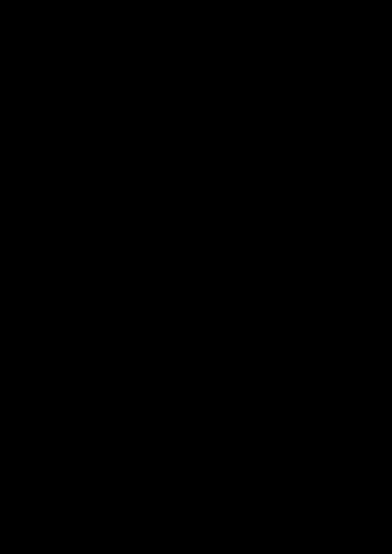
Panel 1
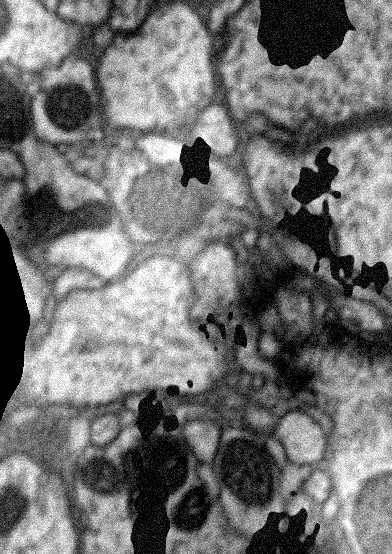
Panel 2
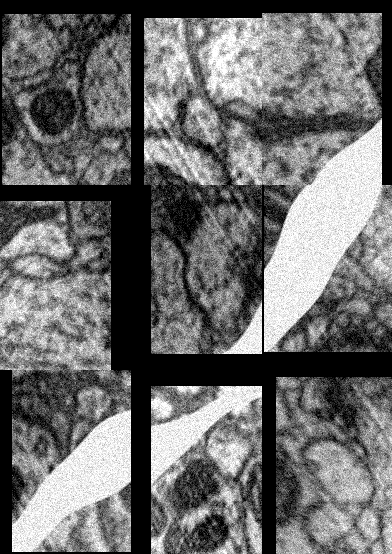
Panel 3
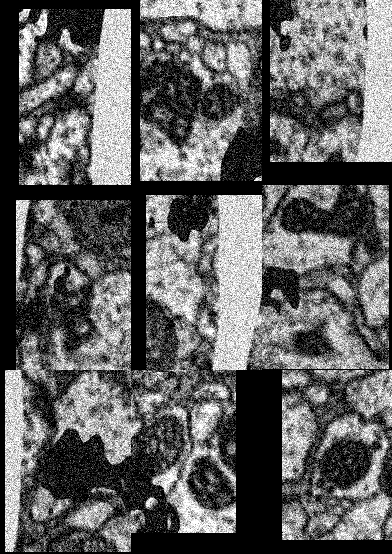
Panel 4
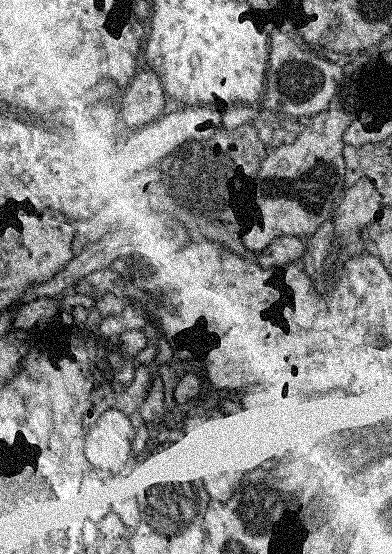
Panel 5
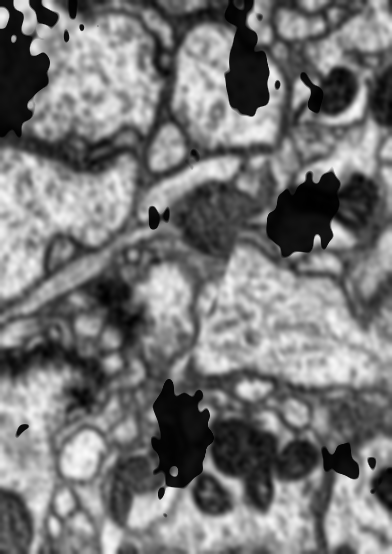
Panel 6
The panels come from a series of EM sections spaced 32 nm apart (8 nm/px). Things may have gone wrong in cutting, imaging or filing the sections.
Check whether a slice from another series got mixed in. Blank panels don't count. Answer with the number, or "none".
none

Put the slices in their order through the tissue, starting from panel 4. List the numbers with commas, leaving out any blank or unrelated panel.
4, 2, 6, 5, 3

